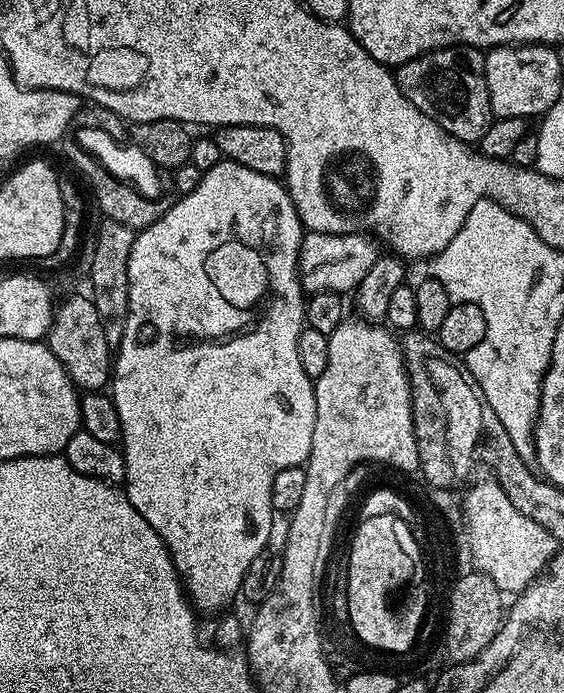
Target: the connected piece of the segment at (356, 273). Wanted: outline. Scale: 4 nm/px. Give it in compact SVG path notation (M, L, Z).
M305 231L304 241L300 247L300 287L308 294L313 292L351 293L362 282L362 278L366 278L370 266L374 266L378 255L375 243L377 244L377 241L371 235L359 232L347 232L343 236Z

